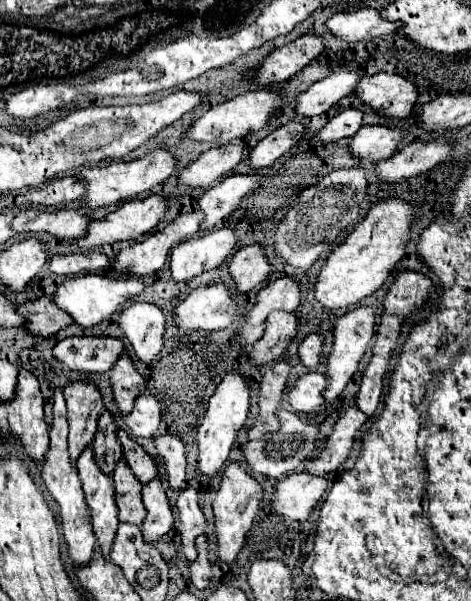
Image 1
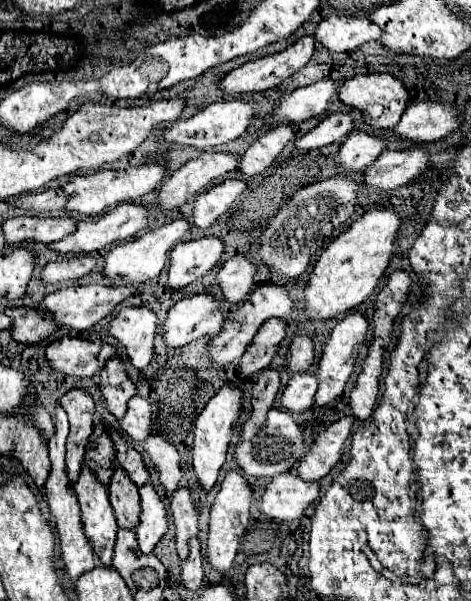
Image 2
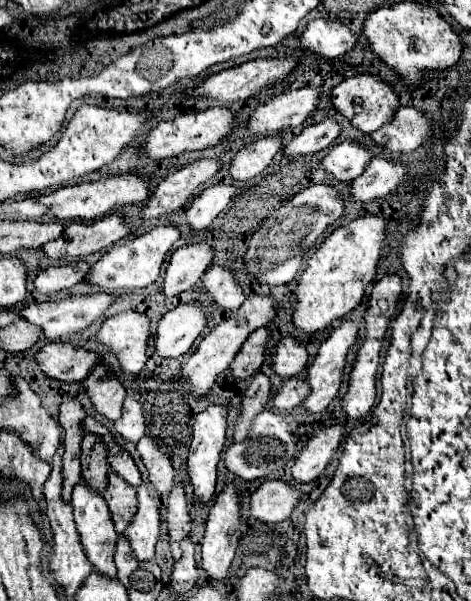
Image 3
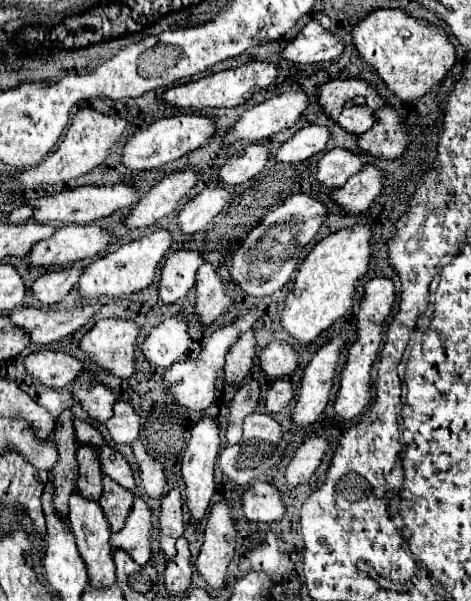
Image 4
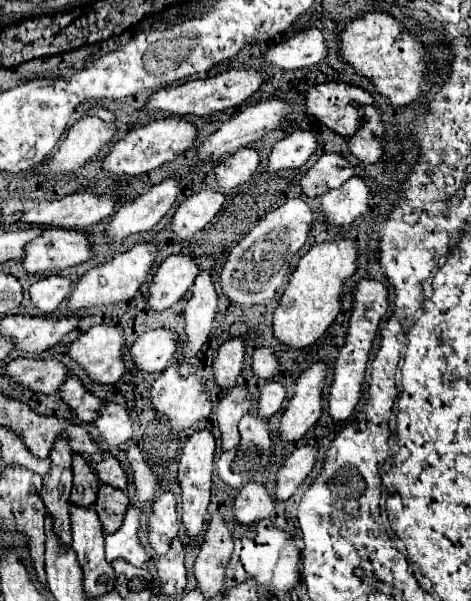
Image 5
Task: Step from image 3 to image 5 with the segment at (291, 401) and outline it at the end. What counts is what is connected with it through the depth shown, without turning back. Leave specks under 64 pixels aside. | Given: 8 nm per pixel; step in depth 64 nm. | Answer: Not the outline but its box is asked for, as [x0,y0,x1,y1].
[256,382,286,420]

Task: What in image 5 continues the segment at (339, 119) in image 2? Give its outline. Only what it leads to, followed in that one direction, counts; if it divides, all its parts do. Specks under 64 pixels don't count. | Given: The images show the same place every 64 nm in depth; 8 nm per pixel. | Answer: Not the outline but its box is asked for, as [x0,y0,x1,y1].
[264,132,318,172]

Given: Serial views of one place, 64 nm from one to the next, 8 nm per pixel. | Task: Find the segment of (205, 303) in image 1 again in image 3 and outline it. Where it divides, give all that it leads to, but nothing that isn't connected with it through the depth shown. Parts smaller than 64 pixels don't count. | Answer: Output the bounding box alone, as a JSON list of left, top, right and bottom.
[154,304,208,358]

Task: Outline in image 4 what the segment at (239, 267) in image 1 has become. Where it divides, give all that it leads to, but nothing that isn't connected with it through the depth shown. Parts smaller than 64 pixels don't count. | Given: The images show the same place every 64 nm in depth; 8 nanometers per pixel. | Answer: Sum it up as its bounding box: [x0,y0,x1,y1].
[194,264,236,330]

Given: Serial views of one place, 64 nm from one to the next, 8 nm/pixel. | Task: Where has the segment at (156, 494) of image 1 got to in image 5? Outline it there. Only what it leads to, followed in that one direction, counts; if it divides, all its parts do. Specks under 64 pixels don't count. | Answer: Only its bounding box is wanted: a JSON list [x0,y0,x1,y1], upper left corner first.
[106,506,148,566]

